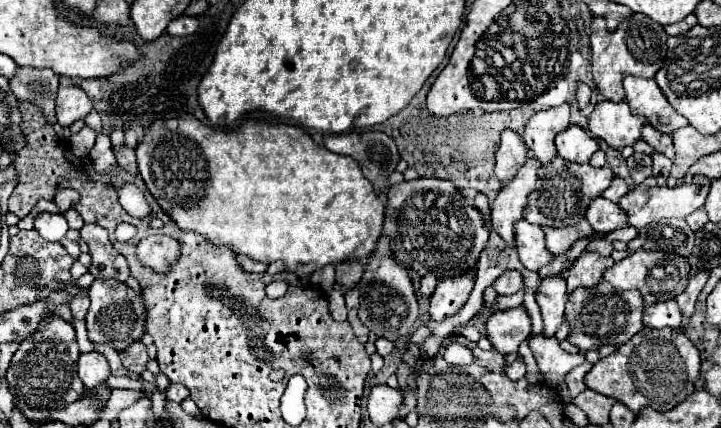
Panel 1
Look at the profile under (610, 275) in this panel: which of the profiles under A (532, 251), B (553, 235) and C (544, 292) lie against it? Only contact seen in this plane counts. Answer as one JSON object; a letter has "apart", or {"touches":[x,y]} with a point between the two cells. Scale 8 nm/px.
{"A":"apart","B":"apart","C":"apart"}

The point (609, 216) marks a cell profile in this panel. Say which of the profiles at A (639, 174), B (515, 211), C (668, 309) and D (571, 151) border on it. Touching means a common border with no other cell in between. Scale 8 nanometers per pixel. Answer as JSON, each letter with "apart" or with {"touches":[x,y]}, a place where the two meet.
{"A":"apart","B":"apart","C":"apart","D":"apart"}

